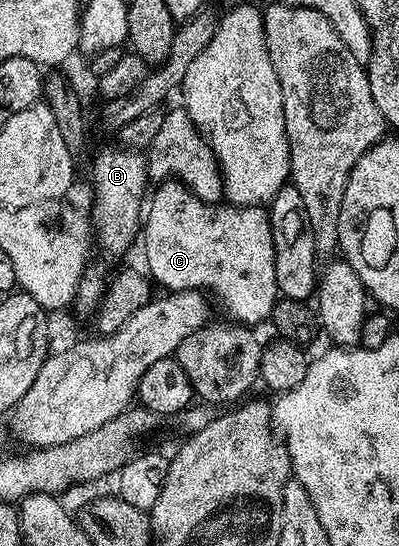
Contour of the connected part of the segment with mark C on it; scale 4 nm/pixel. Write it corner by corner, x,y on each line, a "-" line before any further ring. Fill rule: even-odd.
176,178
158,183
154,188
157,189
154,192
152,189
143,216
145,264
149,267
152,283
162,284
165,287
162,289
169,292
186,292
192,288
204,290
216,303
217,300
221,303
230,321
246,326
258,326
265,319
266,323
279,299
275,282
275,246
268,211
261,206
234,206
228,202
208,204

